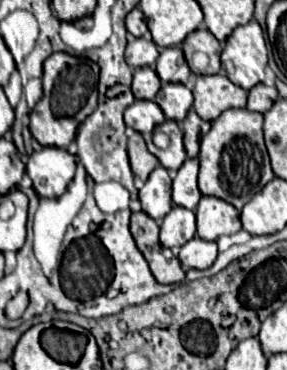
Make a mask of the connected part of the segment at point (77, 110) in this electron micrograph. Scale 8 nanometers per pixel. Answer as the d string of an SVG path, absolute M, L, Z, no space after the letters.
M51 54L43 64L43 98L31 110L29 130L41 146L67 148L73 140L81 120L97 108L97 76L99 66L87 58L73 58L69 54Z

